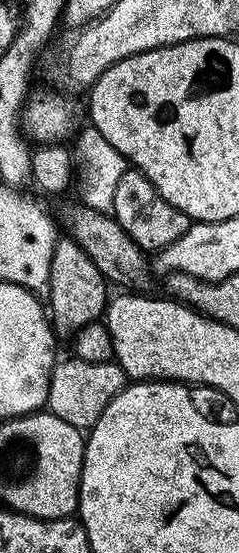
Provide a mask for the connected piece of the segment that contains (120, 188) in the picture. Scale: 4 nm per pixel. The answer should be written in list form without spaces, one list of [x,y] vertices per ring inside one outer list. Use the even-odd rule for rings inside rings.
[[[134,169],[121,173],[121,178],[117,180],[110,214],[144,253],[164,251],[169,245],[173,245],[173,241],[177,241],[177,237],[187,232],[193,222],[184,211],[177,209],[169,201],[165,201],[161,193],[157,193],[149,177]]]

